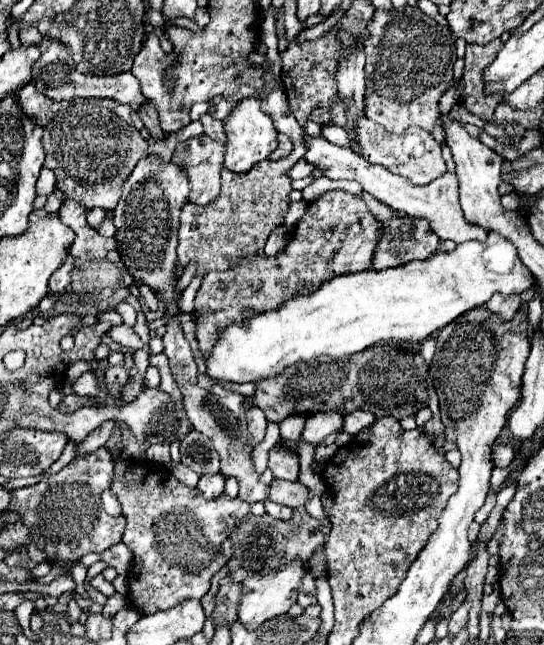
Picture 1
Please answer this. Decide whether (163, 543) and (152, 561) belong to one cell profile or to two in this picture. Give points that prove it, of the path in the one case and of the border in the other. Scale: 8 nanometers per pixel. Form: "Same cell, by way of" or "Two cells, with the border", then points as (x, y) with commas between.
Same cell, by way of (153, 551)

